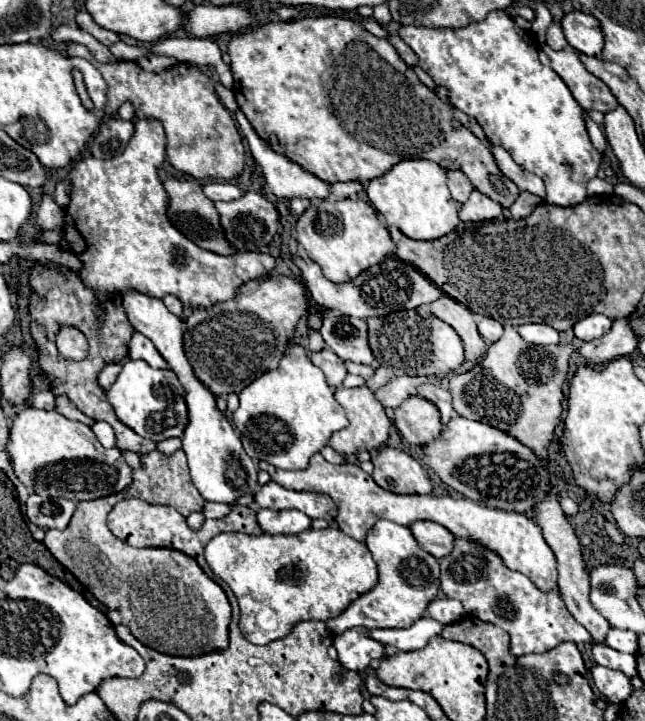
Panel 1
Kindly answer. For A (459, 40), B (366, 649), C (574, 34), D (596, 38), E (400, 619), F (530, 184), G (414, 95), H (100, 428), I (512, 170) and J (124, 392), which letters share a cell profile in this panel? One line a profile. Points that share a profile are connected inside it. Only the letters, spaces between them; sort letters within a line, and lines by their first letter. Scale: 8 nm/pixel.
A
B
C D
E
F I
G
H
J

